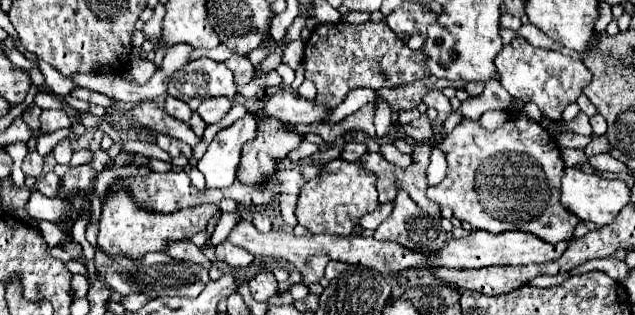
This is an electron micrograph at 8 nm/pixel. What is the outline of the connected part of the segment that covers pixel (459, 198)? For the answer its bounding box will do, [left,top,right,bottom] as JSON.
[427,99,579,243]

